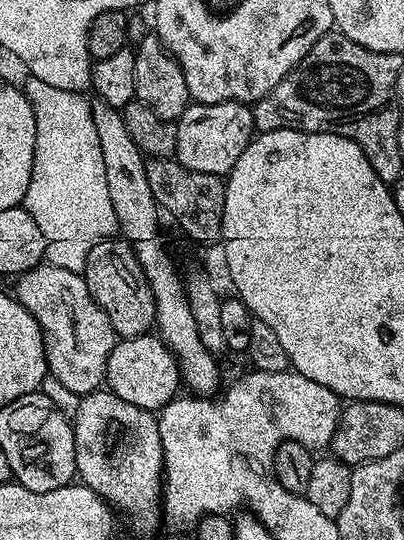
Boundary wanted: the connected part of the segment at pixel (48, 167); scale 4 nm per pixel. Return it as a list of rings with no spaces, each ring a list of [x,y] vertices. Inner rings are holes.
[[[27,77],[25,81],[26,98],[32,104],[32,112],[36,116],[36,152],[24,205],[44,235],[45,261],[56,268],[68,268],[68,272],[82,274],[92,248],[96,248],[96,244],[106,238],[115,237],[118,230],[116,212],[112,212],[112,196],[108,196],[108,176],[104,176],[104,155],[100,153],[94,108],[91,99],[70,90],[74,88],[32,77]]]

